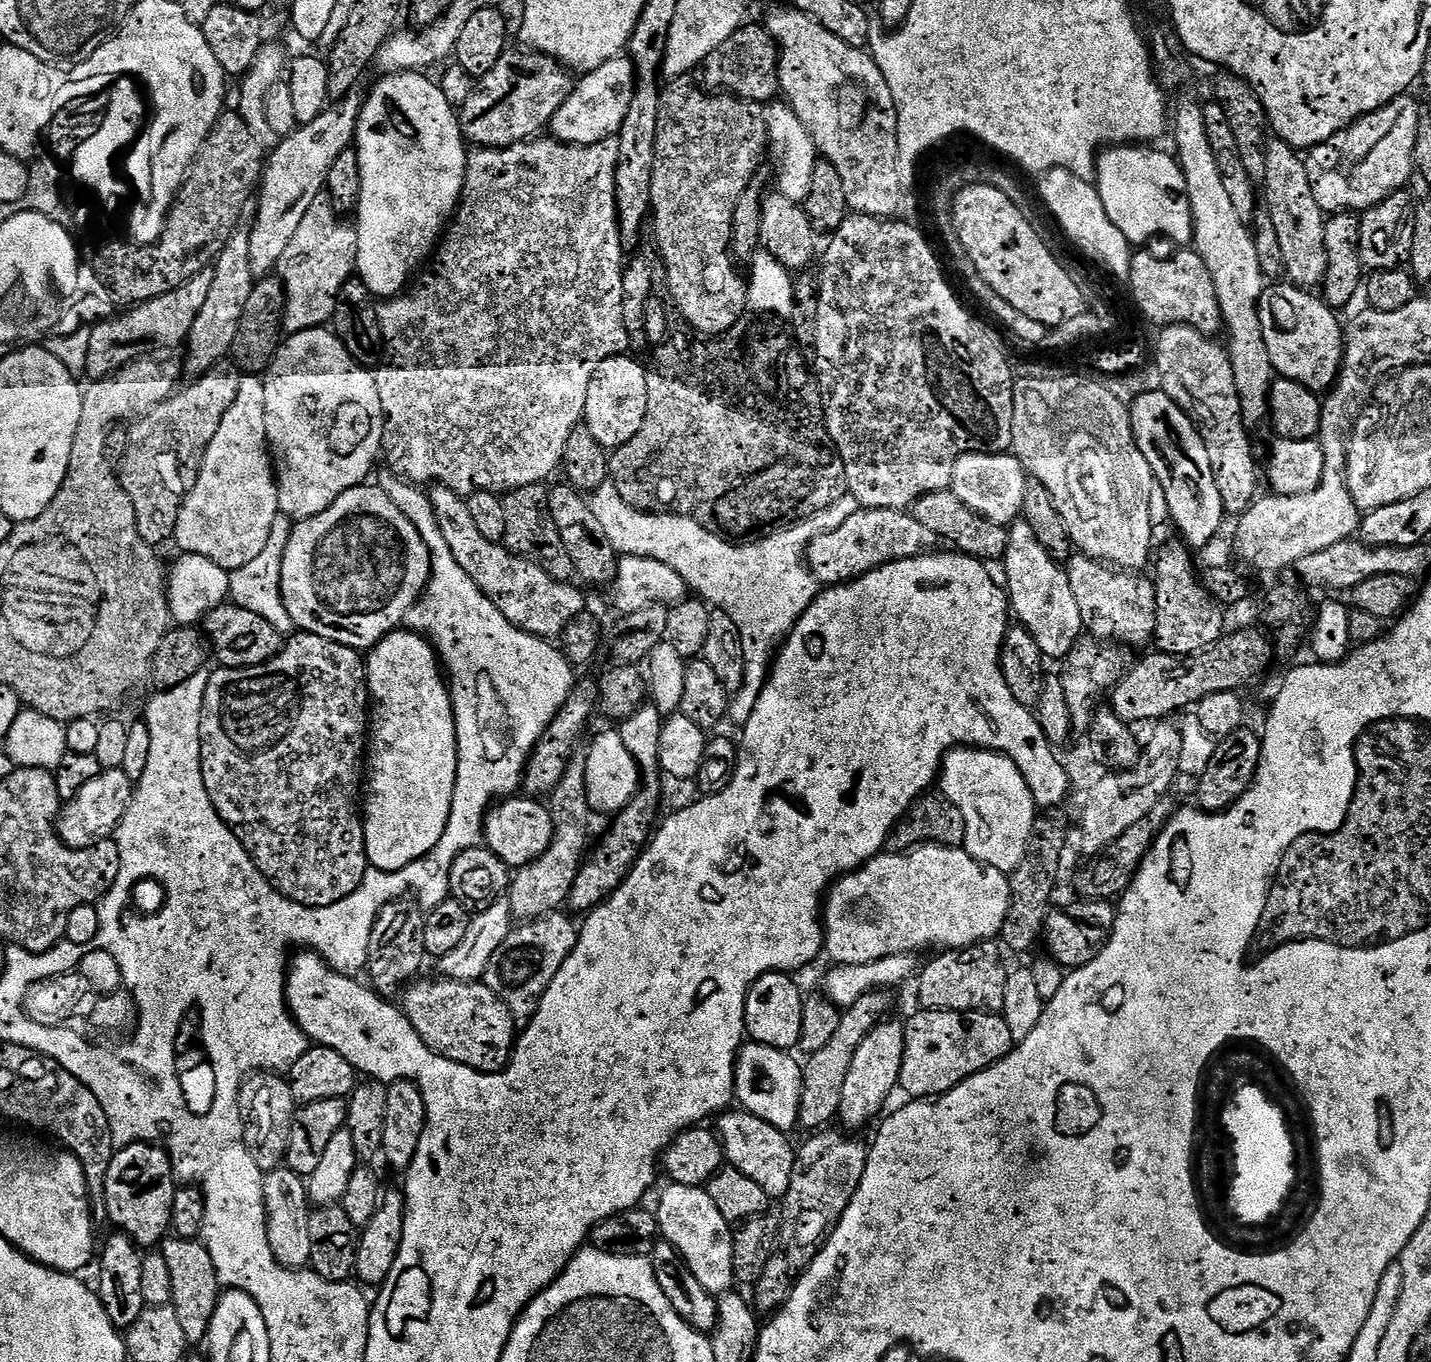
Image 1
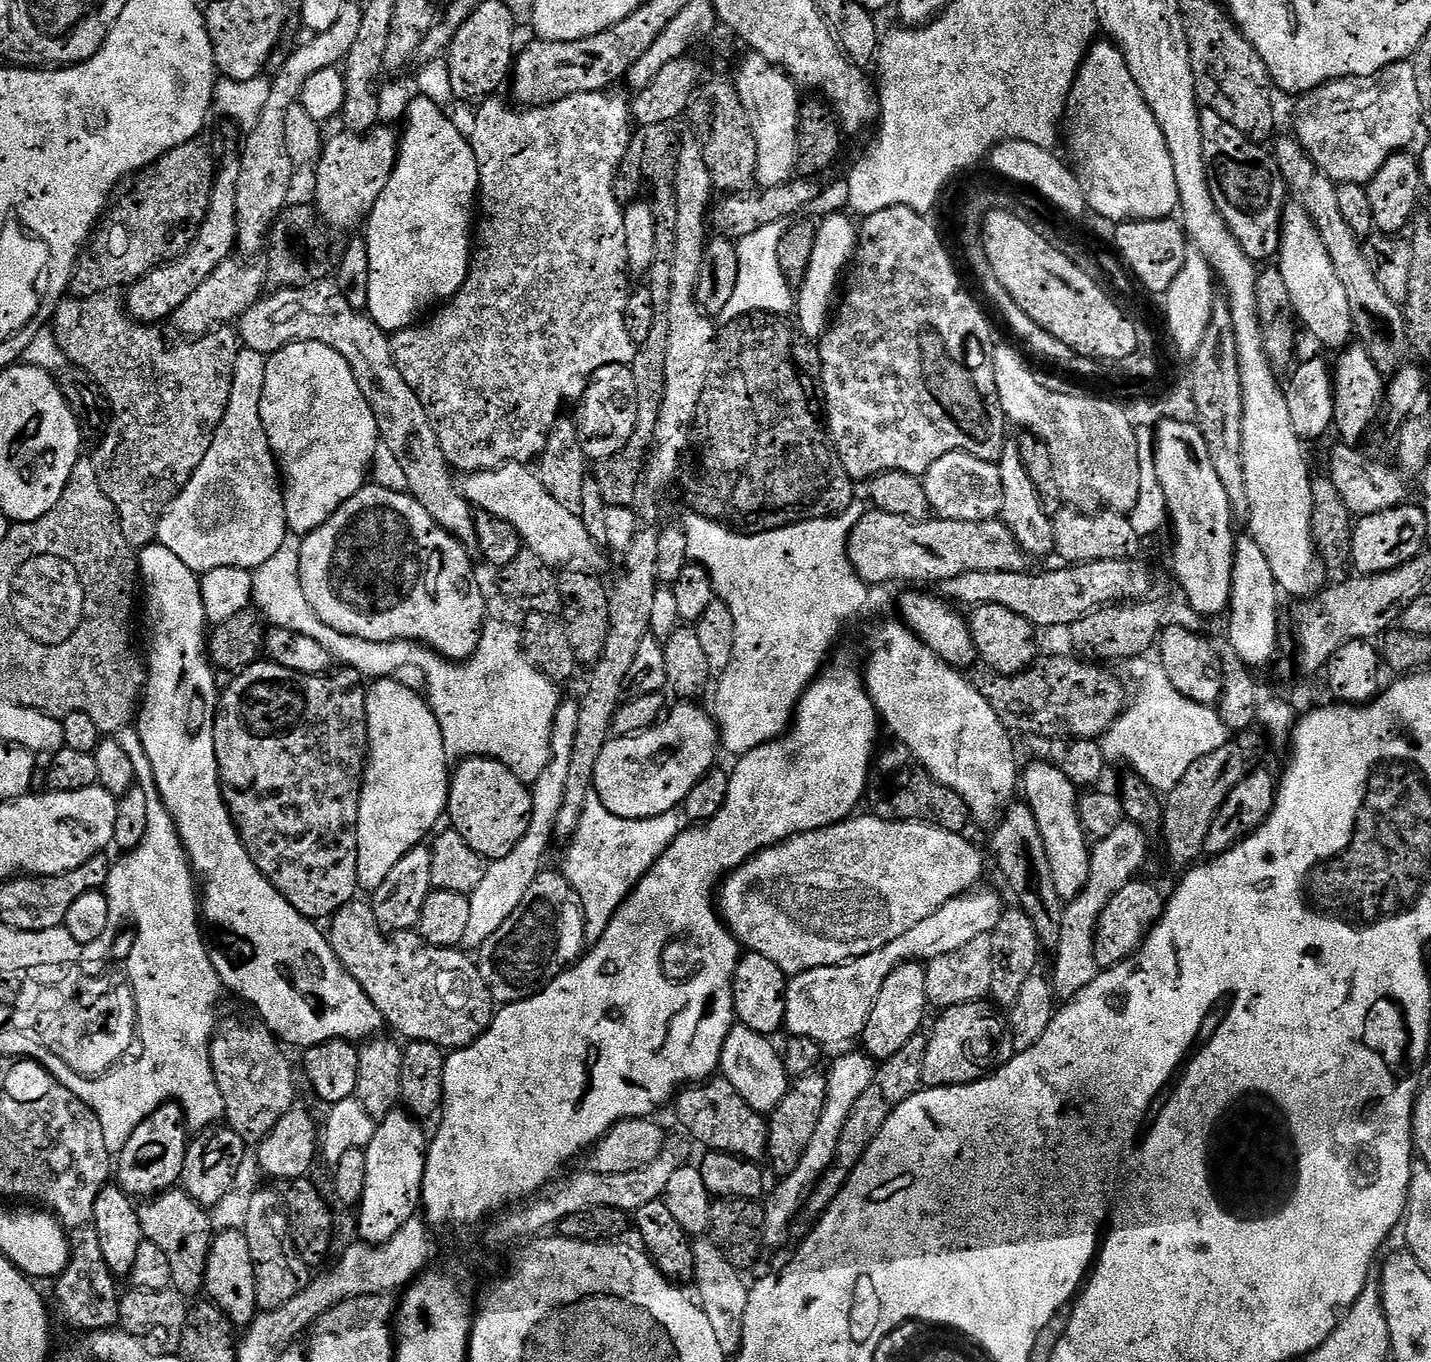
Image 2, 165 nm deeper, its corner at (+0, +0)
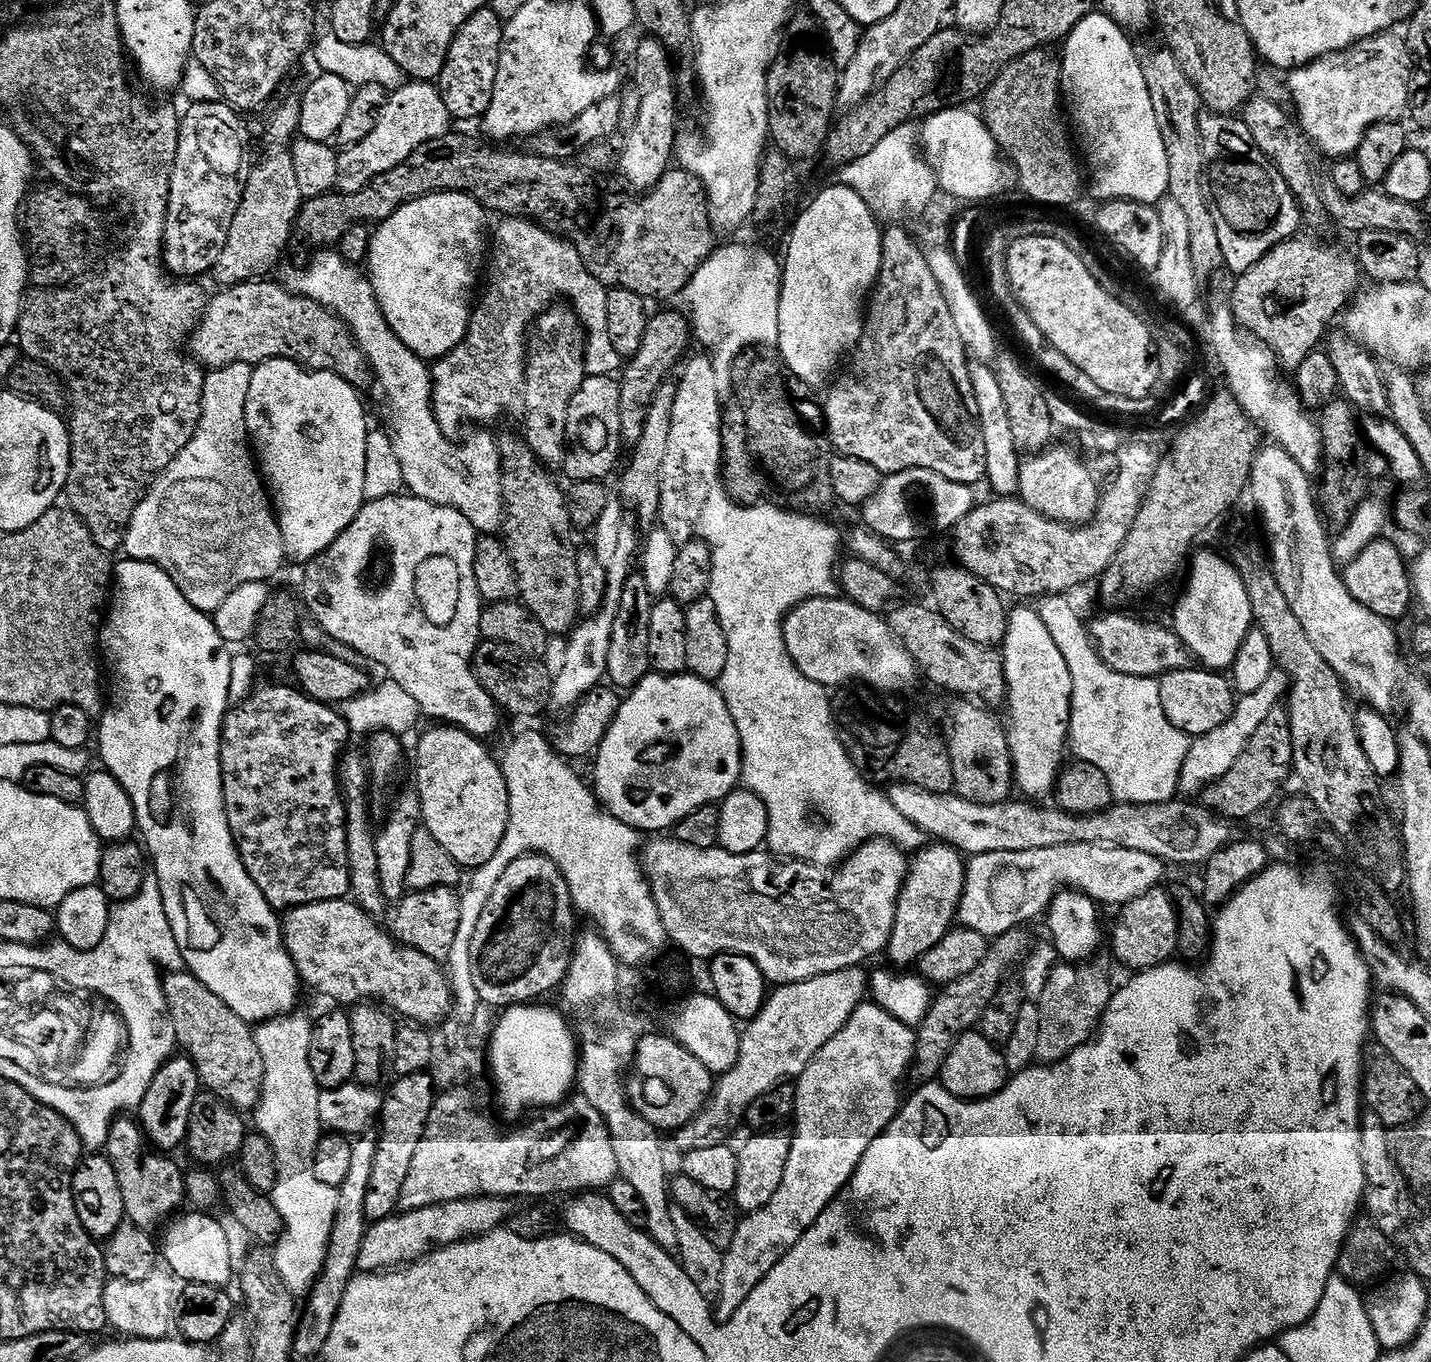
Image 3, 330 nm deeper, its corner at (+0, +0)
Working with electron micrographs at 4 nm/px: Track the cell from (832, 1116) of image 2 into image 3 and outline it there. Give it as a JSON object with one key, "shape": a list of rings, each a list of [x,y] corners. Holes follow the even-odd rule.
{"shape":[[[865,1002],[854,1010],[850,1022],[822,1046],[822,1050],[806,1066],[806,1070],[795,1081],[796,1111],[794,1125],[796,1132],[792,1136],[790,1162],[786,1164],[786,1178],[778,1186],[778,1194],[762,1206],[762,1210],[747,1213],[739,1221],[733,1242],[724,1252],[725,1269],[718,1283],[719,1302],[715,1305],[715,1317],[719,1321],[732,1319],[742,1302],[750,1298],[754,1286],[774,1270],[774,1266],[804,1237],[806,1230],[830,1206],[837,1194],[852,1181],[852,1175],[858,1170],[866,1150],[894,1122],[902,1107],[900,1083],[912,1068],[916,1059],[917,1033],[910,1025],[892,1017],[875,1002]]]}

